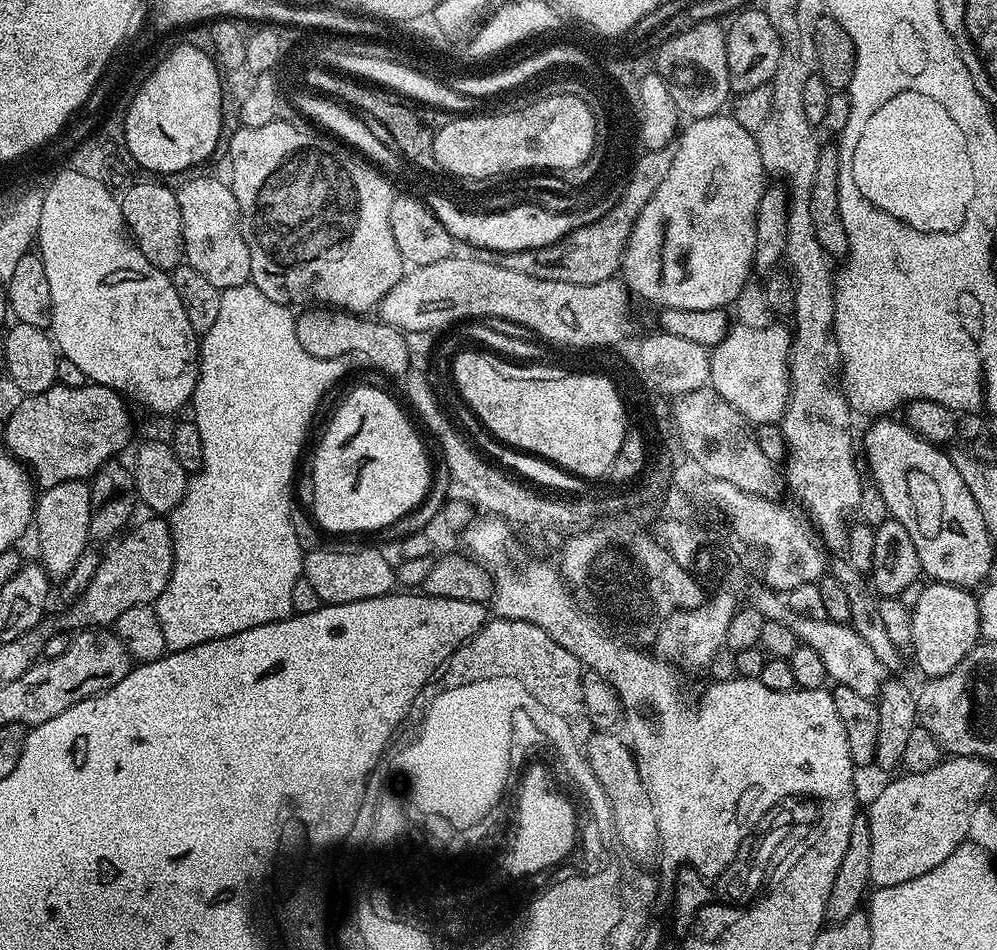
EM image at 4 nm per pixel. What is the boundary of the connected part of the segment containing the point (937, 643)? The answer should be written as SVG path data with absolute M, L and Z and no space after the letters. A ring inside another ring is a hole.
M925 583L918 606L912 610L912 651L916 664L925 672L925 677L950 674L966 654L976 647L981 639L978 599L967 588L953 584Z

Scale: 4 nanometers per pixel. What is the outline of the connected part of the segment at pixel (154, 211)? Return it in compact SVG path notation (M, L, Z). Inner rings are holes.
M133 183L119 197L120 209L124 215L124 225L136 245L150 258L154 266L171 270L184 260L184 235L182 234L182 214L178 210L175 191L164 184Z

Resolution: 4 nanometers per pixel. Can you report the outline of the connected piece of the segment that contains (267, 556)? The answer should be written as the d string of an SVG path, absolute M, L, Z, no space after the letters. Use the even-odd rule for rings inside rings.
M251 282L225 288L220 294L218 318L214 321L214 326L210 326L210 330L203 333L200 340L200 373L190 401L190 409L192 408L190 416L196 422L198 432L201 434L202 466L189 479L185 496L170 513L174 566L166 590L162 590L154 605L158 622L162 622L162 638L166 638L168 652L181 652L202 642L226 638L230 634L242 634L242 630L287 620L293 615L290 593L294 591L294 582L298 582L303 577L305 550L298 546L298 538L294 535L292 479L296 476L296 463L300 460L300 451L304 448L308 427L316 416L316 407L319 409L323 405L325 394L337 387L336 383L343 378L349 361L344 358L327 360L308 354L298 342L298 334L295 333L296 316L288 312L291 311L285 305L270 302L270 298L266 298L266 294L262 294L262 290L258 290Z

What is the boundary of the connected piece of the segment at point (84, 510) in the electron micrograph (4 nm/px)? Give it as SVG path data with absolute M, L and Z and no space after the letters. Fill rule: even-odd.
M71 480L45 488L37 497L33 523L38 532L38 550L41 567L51 579L62 580L74 568L78 558L89 547L91 487L83 480Z

